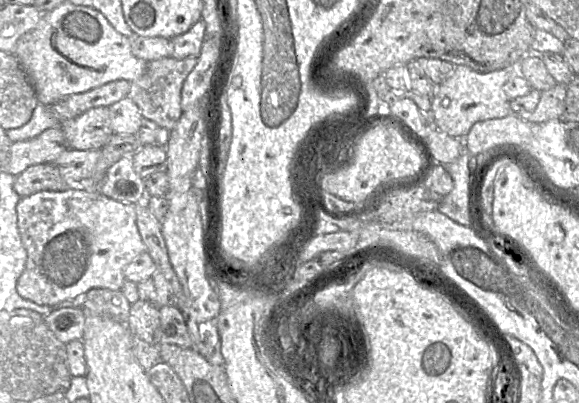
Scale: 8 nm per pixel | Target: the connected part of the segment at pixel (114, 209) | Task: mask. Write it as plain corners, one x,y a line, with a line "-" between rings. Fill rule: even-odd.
69,186
60,192
40,191
20,198
17,204
18,229
27,260
17,281
17,293
38,305
54,305
94,288
121,290
125,267
146,251
136,224
135,205
110,199
90,186

